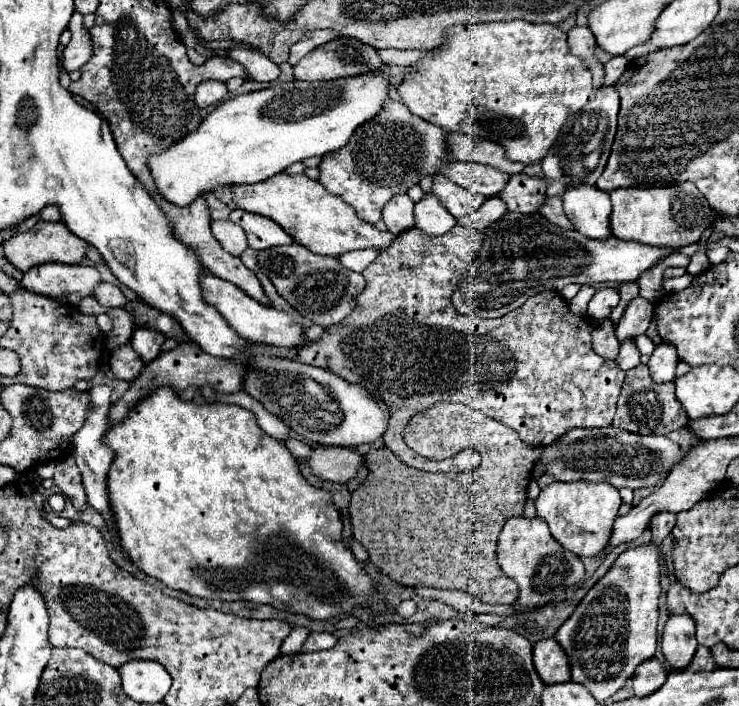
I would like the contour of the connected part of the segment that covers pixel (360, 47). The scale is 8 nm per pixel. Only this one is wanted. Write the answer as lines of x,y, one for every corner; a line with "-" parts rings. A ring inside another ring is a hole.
338,37
326,45
310,51
294,67
294,77
298,81
332,81
332,79
340,79
340,77
356,77
356,75
372,73
372,71
378,71
380,67
382,67
382,59
374,47
358,43
356,39

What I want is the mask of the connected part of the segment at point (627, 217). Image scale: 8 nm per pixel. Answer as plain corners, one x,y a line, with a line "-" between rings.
678,183
668,187
622,187
610,191
612,213
610,231
614,237
626,241
638,241
654,247
682,249
698,243
702,231
712,225
714,211
700,195
694,183

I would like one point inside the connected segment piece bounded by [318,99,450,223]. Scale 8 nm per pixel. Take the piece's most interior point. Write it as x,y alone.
391,152

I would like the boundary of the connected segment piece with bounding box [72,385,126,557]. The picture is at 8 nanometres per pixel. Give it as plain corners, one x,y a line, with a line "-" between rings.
98,385
98,387
92,387
90,389
90,395
92,395
92,409
88,411
88,419
84,423
84,427
74,435
74,449
72,449
72,455
82,471
82,477
84,477
84,487
86,487
86,493
88,493
88,503
102,515
102,519
106,521
106,527
108,527
108,533
112,537
112,545
114,549
126,557
124,549
122,549
122,543
118,539
118,529
114,527
114,513
110,509
110,497
108,497
108,485
106,485
106,477
108,477
108,471
110,471
110,463
114,461
114,451
102,443
104,435
106,435
106,427
108,427
108,421
106,421
106,415
108,415
108,409
110,409
110,387
106,385

